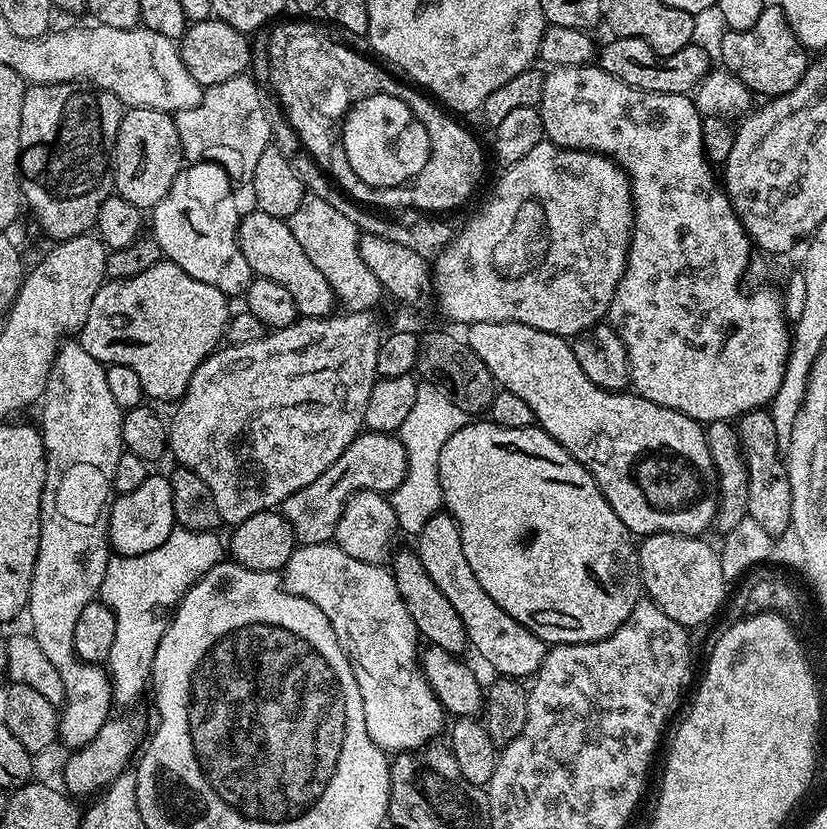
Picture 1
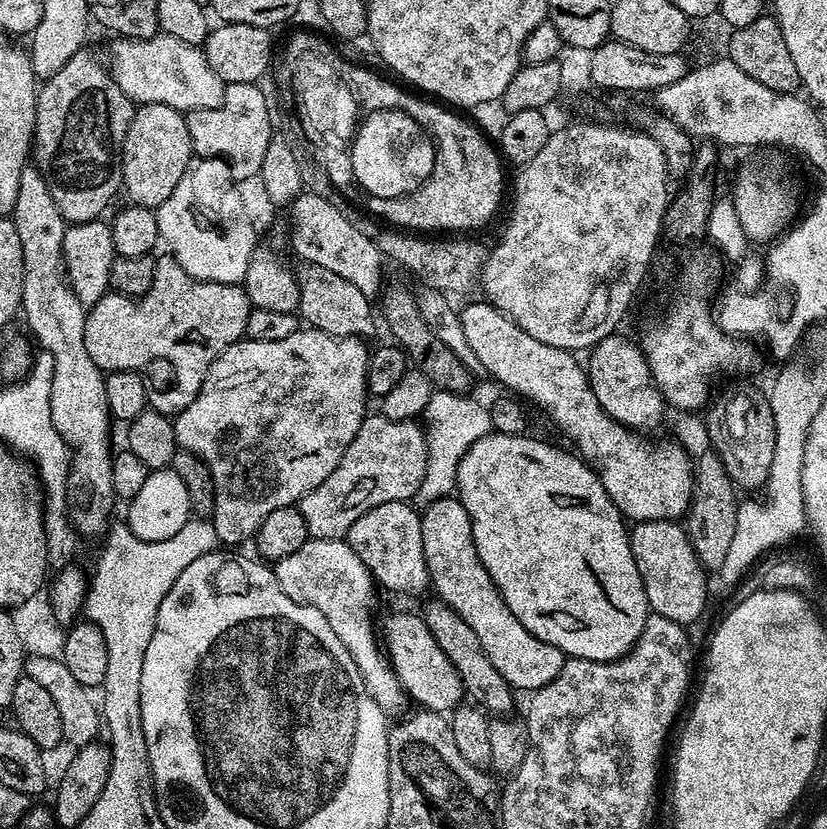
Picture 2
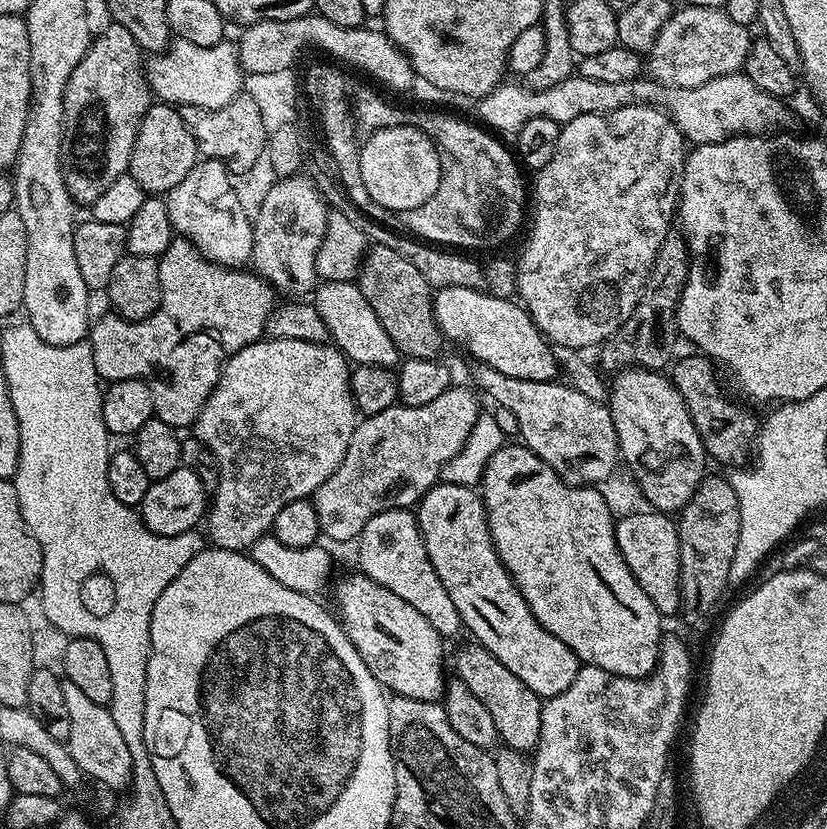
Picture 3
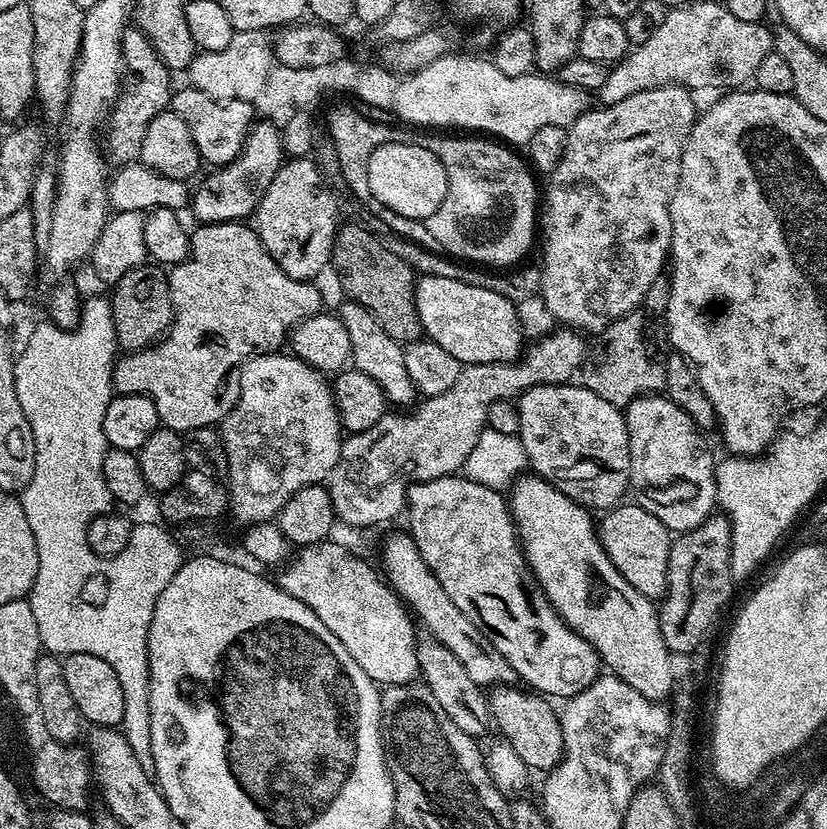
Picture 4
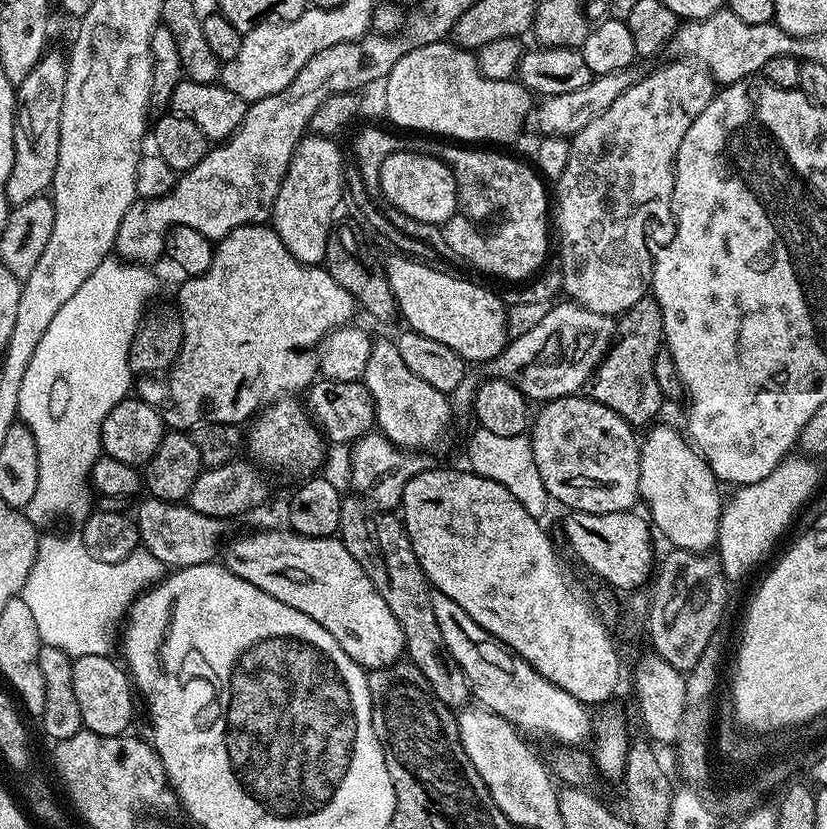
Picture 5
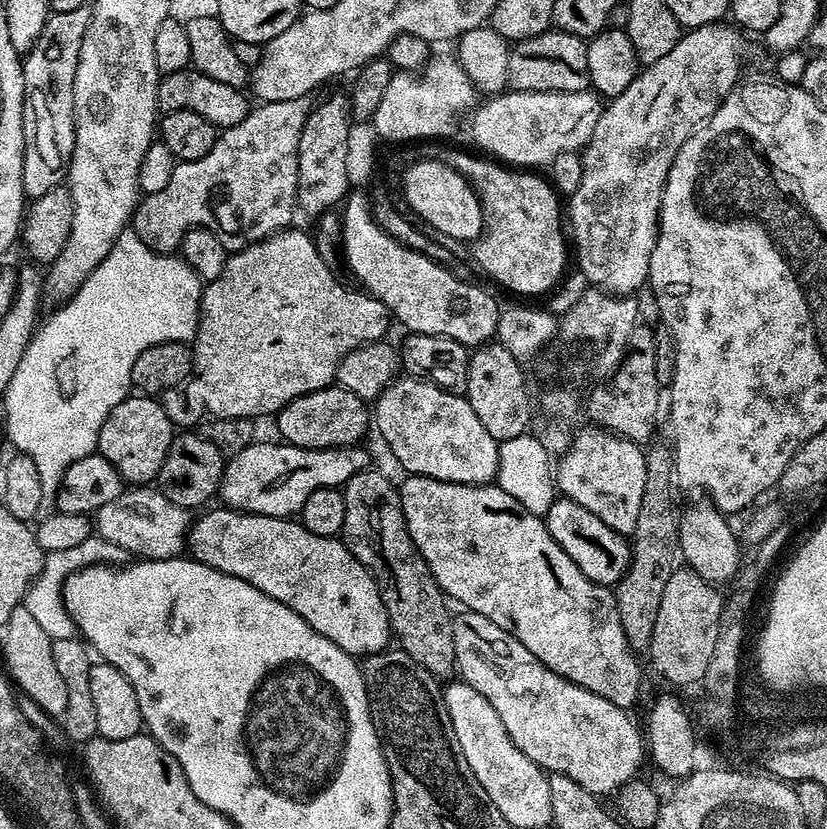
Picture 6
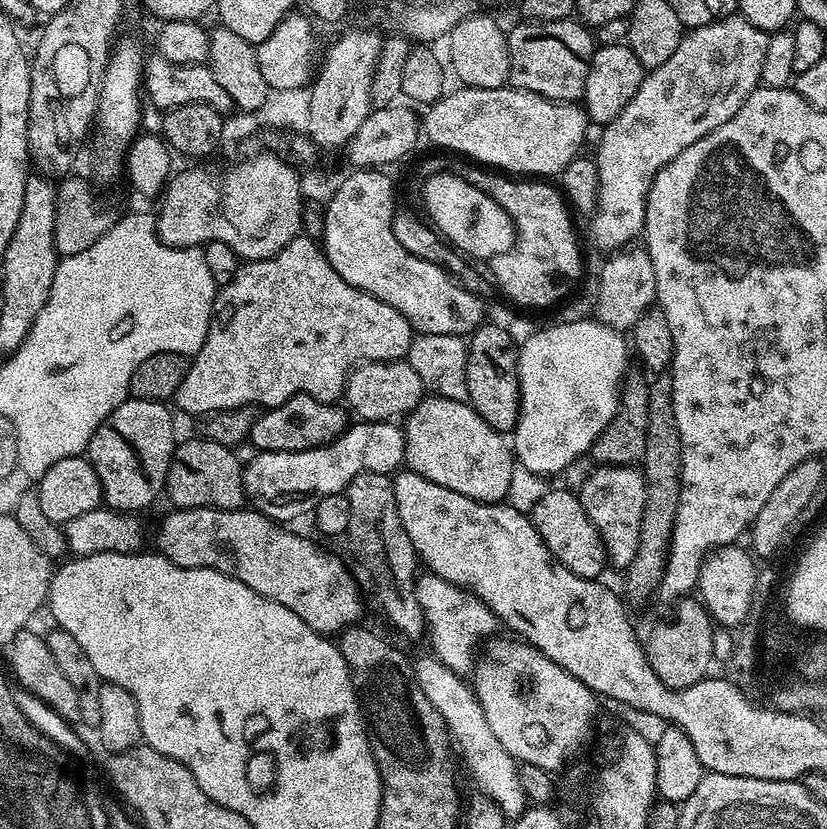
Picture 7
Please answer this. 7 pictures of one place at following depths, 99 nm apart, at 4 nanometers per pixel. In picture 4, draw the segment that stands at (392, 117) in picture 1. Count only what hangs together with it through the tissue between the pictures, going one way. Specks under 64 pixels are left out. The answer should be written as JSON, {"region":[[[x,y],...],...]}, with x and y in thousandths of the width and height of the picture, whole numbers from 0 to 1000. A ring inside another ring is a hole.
{"region":[[[495,169],[457,176],[457,181],[452,181],[452,186],[447,186],[445,204],[447,205],[447,234],[452,234],[452,239],[457,239],[457,244],[462,244],[462,248],[486,258],[486,263],[505,263],[516,268],[520,258],[525,258],[525,253],[530,253],[530,248],[534,248],[534,239],[539,239],[539,224],[542,223],[539,200],[534,200],[534,195],[525,185],[515,181],[515,176],[497,174]]]}

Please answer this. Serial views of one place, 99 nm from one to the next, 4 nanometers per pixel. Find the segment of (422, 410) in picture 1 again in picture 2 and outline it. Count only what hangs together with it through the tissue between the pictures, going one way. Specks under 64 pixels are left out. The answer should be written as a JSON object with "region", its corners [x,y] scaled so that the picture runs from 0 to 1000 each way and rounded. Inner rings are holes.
{"region":[[[524,472],[518,492],[513,496],[511,505],[515,510],[518,527],[518,561],[513,581],[508,587],[507,602],[521,606],[536,598],[548,597],[551,587],[551,568],[556,554],[566,546],[584,526],[596,520],[595,498],[576,483],[570,483],[570,476],[555,473]]]}

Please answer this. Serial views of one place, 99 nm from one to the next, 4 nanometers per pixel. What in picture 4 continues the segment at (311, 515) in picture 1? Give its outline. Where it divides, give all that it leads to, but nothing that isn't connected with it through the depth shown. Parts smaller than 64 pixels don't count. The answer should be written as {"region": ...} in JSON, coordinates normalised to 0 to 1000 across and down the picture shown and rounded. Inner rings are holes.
{"region":[[[687,393],[674,397],[644,415],[642,411],[630,433],[615,439],[560,440],[544,470],[509,481],[497,495],[466,499],[447,519],[424,522],[412,534],[411,551],[394,580],[407,628],[426,637],[450,637],[476,626],[482,618],[485,621],[499,584],[545,574],[560,566],[573,533],[590,514],[588,495],[599,483],[619,483],[641,466],[688,462],[706,438],[707,407]]]}

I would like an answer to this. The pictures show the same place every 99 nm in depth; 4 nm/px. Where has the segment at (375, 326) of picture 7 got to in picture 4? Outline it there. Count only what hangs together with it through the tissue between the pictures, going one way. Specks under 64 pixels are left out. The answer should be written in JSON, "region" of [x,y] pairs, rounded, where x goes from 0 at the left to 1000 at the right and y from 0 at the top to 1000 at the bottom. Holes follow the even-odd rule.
{"region":[[[276,265],[271,270],[236,271],[230,280],[230,302],[220,317],[203,328],[208,361],[208,394],[192,413],[146,428],[135,441],[135,466],[144,476],[172,475],[186,485],[197,515],[219,524],[265,513],[278,491],[266,483],[271,457],[302,429],[333,425],[347,411],[353,394],[388,375],[381,341],[357,338],[331,316],[314,291],[308,274]]]}

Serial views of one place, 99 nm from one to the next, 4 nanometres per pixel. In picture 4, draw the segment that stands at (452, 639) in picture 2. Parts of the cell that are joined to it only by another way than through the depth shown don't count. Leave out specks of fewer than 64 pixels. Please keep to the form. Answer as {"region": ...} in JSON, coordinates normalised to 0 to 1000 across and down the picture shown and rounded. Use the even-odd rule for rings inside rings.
{"region":[[[629,828],[596,829],[589,842],[599,877],[605,877],[608,894],[618,900],[622,910],[631,914],[640,929],[649,926],[653,934],[666,931],[682,910],[677,866],[674,855],[667,855],[669,846]]]}

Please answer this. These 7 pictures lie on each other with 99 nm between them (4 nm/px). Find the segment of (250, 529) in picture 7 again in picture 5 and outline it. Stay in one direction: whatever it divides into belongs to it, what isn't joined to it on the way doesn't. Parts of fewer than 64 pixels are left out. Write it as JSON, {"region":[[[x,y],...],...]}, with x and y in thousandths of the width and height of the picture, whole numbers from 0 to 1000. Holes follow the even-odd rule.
{"region":[[[329,637],[325,642],[300,642],[296,647],[277,650],[268,661],[271,684],[288,697],[302,702],[302,707],[322,712],[326,721],[336,721],[336,726],[346,726],[346,731],[365,736],[370,745],[380,745],[385,755],[404,765],[404,774],[409,774],[409,779],[414,779],[414,784],[418,784],[418,789],[423,789],[423,794],[428,794],[437,806],[469,806],[480,800],[490,790],[486,755],[481,755],[481,745],[476,745],[472,731],[467,731],[467,721],[457,717],[452,702],[430,677],[428,668],[418,663],[415,651],[399,647],[375,649],[340,637]]]}

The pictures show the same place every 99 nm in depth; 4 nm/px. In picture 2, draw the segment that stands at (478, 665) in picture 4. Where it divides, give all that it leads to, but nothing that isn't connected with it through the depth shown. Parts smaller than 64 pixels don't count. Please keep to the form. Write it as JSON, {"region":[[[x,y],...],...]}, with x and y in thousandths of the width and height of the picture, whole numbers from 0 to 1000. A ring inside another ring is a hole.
{"region":[[[482,603],[481,606],[462,606],[462,610],[452,610],[452,615],[443,615],[433,630],[421,641],[418,648],[421,657],[438,673],[438,678],[450,690],[450,697],[461,710],[470,709],[474,714],[495,714],[503,719],[520,709],[515,668],[510,661],[510,634],[508,633],[509,619],[498,614],[497,607]]]}

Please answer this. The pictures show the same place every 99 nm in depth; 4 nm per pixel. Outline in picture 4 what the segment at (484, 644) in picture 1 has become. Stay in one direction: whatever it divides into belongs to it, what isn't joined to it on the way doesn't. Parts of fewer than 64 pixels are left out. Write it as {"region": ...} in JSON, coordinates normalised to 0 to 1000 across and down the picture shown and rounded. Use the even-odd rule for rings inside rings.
{"region":[[[548,572],[499,584],[493,590],[491,604],[492,636],[499,654],[505,659],[515,683],[534,702],[534,712],[544,717],[544,726],[583,760],[583,765],[617,799],[625,817],[642,834],[657,837],[663,842],[686,842],[709,832],[713,823],[727,814],[726,790],[692,759],[688,753],[670,736],[658,714],[648,703],[635,674],[634,663],[629,660],[629,648],[619,619],[614,616],[614,604],[601,590],[583,586],[567,579],[560,572]]]}

